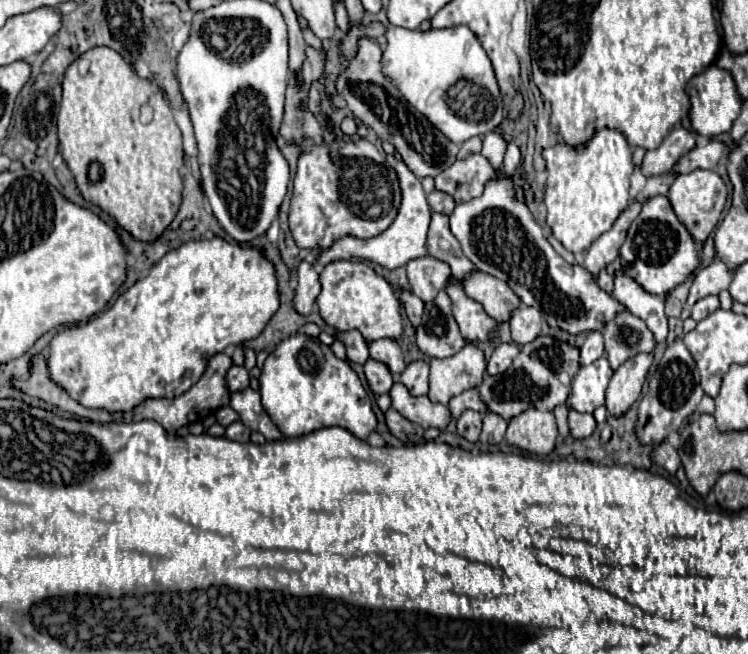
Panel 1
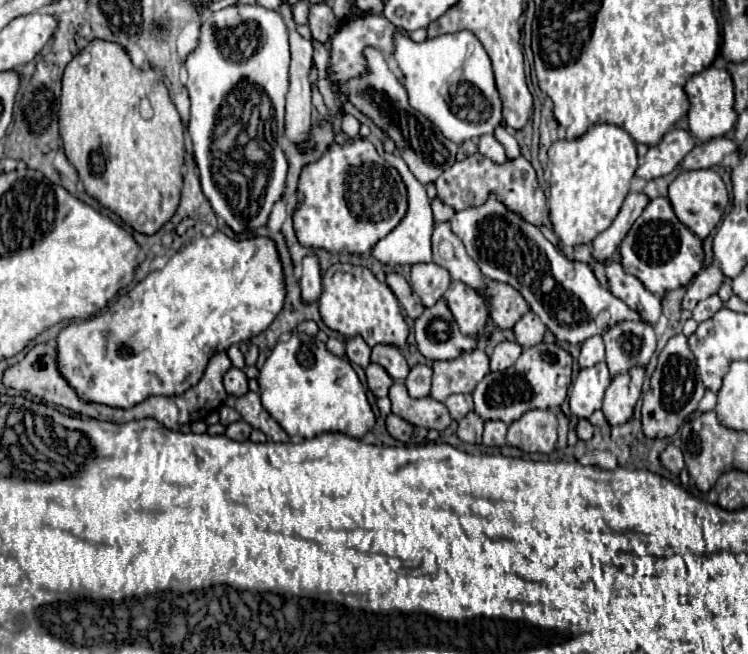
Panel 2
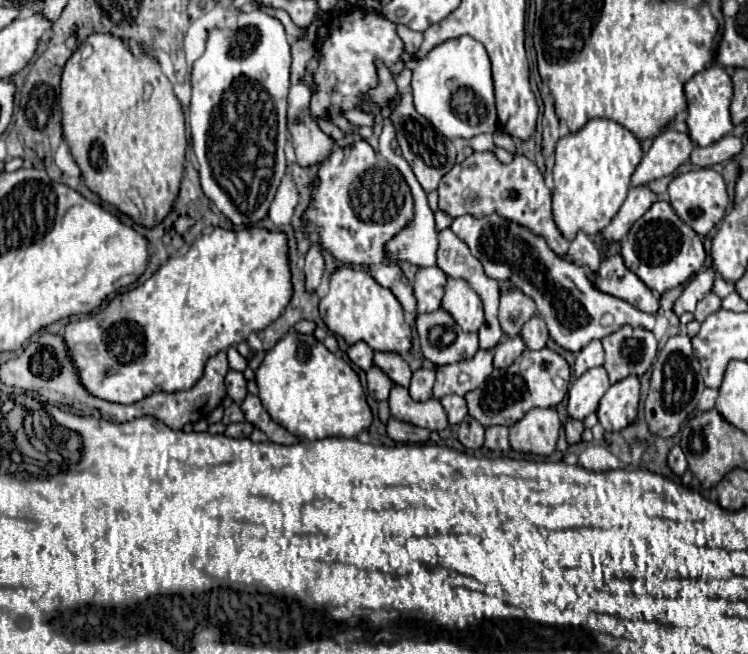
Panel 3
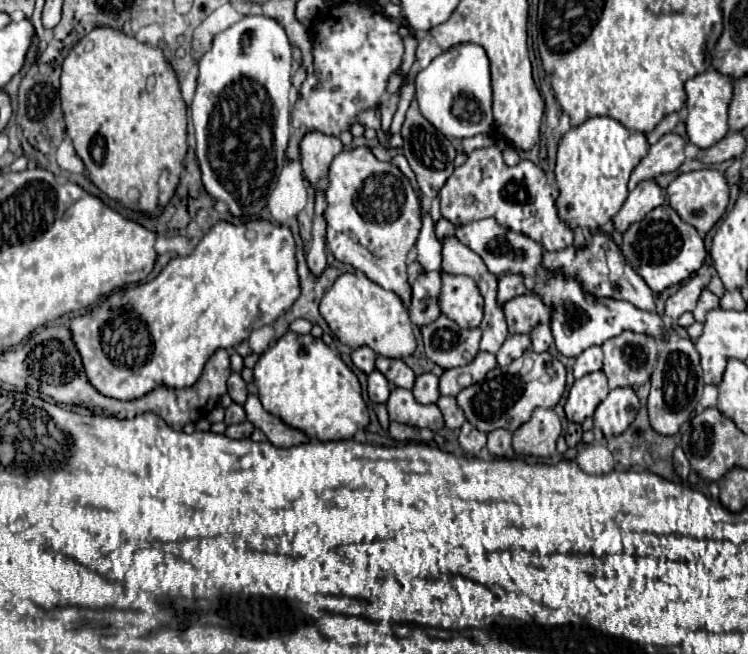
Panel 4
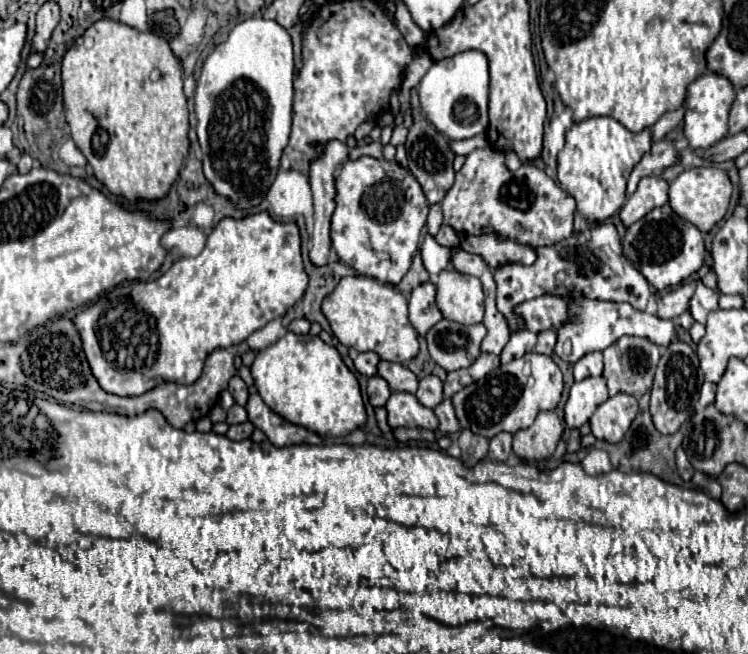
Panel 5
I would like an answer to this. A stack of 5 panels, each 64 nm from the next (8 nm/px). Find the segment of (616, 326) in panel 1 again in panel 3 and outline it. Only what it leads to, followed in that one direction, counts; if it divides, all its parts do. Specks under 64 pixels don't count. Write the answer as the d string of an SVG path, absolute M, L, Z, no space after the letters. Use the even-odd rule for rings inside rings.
M628 324L612 332L612 336L604 336L602 344L606 350L604 368L612 384L630 374L642 376L658 352L658 342L652 332Z

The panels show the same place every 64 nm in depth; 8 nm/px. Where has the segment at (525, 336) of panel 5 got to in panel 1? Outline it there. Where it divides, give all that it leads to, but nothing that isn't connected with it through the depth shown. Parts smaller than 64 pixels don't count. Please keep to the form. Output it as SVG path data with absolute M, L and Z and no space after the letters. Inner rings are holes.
M498 344L496 346L496 350L494 350L494 354L490 356L490 360L488 360L488 366L486 366L486 372L490 374L490 376L496 376L496 374L502 374L510 364L512 364L512 360L518 356L518 346L514 346L514 344Z

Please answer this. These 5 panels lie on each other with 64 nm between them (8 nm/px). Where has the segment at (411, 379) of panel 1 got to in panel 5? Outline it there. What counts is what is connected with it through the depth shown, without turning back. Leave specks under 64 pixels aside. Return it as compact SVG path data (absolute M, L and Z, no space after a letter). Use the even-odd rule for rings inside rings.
M434 374L426 376L420 380L420 386L416 390L416 398L420 400L420 404L434 408L444 400L444 392L442 392L442 380Z

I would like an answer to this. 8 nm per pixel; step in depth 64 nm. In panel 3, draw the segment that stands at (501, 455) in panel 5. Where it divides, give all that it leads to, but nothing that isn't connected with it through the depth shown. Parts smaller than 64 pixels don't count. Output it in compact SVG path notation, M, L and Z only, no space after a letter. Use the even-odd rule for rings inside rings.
M492 426L486 428L486 440L484 446L496 452L510 452L510 444L508 444L508 428L506 426Z

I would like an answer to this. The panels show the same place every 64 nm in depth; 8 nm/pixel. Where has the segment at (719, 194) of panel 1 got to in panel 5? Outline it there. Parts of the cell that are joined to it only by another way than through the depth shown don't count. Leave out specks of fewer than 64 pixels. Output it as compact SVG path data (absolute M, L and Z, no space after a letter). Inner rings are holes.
M692 168L682 172L670 184L670 208L690 224L694 224L700 232L710 232L714 224L718 224L730 204L732 184L724 170L720 168Z

